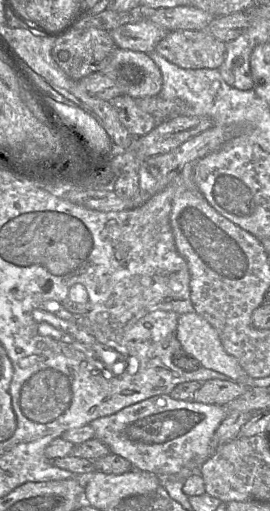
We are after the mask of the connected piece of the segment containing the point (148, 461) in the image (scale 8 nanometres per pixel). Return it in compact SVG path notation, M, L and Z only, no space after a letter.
M163 394L94 419L89 424L94 429L95 438L104 442L110 453L130 461L133 469L164 478L177 476L183 469L199 472L201 465L214 453L212 439L226 416L224 406L175 400Z

